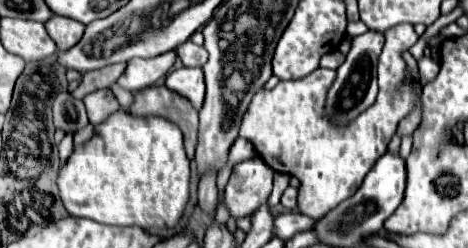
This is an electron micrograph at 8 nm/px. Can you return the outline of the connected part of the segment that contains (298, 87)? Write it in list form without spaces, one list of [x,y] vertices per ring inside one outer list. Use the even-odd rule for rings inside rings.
[[[409,23],[395,25],[387,29],[385,35],[389,35],[389,39],[385,41],[379,57],[377,101],[347,127],[333,127],[325,119],[323,97],[335,79],[335,71],[321,67],[303,79],[279,81],[269,91],[259,89],[247,107],[247,113],[243,113],[239,137],[251,141],[263,161],[275,171],[295,175],[301,181],[299,211],[313,219],[327,215],[333,207],[359,189],[373,163],[387,151],[397,123],[415,105],[417,95],[413,89],[413,79],[401,55],[409,51],[419,37]]]

